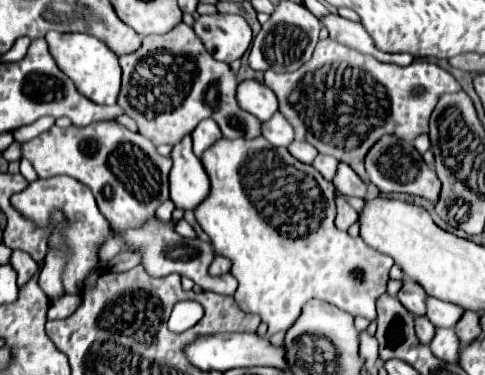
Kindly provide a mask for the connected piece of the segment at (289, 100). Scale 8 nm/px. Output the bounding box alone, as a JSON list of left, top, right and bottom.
[265,38,461,198]

